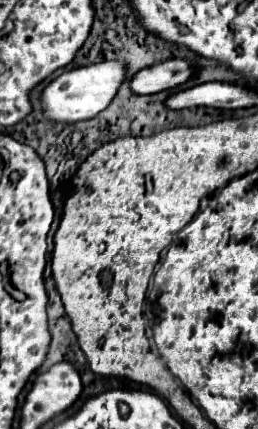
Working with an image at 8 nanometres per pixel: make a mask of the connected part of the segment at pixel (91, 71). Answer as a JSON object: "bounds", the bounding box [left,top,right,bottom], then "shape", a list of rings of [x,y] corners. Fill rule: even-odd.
{"bounds":[42,60,128,124],"shape":[[[106,60],[100,64],[90,64],[90,66],[60,74],[42,92],[42,104],[44,104],[46,118],[54,122],[66,122],[66,124],[94,118],[96,114],[100,114],[104,108],[110,106],[110,102],[114,100],[114,96],[118,94],[126,78],[126,72],[128,72],[128,64],[124,60]]]}

